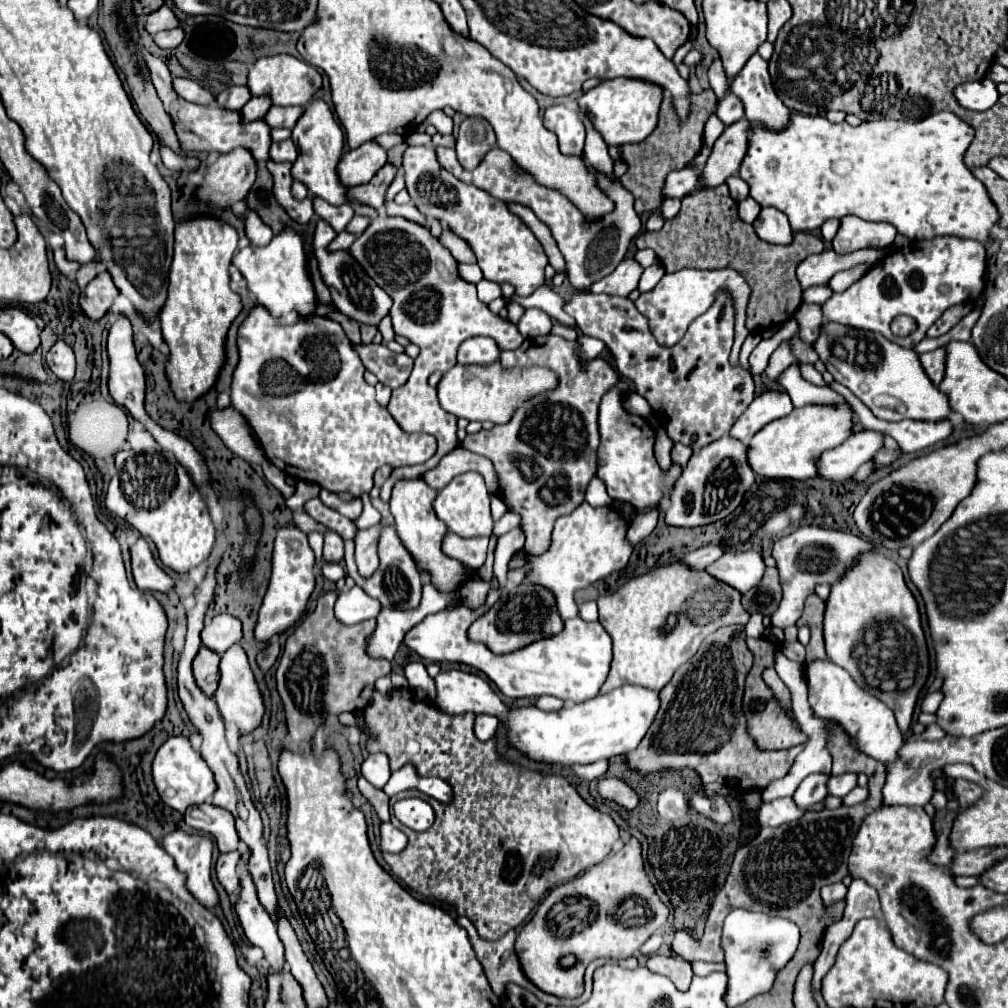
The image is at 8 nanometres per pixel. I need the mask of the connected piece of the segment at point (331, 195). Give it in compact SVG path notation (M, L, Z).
M319 98L311 100L303 108L303 114L293 128L291 138L299 152L297 160L291 166L293 180L303 182L313 196L319 196L331 204L343 204L347 188L341 188L341 184L337 180L337 172L335 172L337 160L341 158L341 150L343 150L343 132L341 132L341 126L337 124L329 104Z

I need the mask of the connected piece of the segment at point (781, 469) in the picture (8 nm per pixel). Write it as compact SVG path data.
M849 404L845 406L805 406L795 408L789 416L769 422L761 428L751 442L747 444L747 462L751 470L759 476L781 480L809 480L815 472L815 462L821 452L839 446L845 438L849 438L853 412Z

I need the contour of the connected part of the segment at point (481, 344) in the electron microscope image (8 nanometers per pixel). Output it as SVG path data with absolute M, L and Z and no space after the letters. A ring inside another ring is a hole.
M469 338L459 346L457 360L461 364L491 364L501 354L499 346L491 338Z

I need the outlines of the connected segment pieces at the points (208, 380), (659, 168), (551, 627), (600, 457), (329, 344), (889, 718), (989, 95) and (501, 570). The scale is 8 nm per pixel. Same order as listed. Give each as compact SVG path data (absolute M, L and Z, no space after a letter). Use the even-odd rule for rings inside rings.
M197 218L175 226L175 256L169 274L169 294L161 308L163 340L169 346L165 376L179 402L195 402L207 394L225 366L225 340L229 326L243 310L241 296L231 290L229 266L237 250L237 232L233 226Z
M703 90L701 94L693 94L689 120L685 124L681 124L677 120L677 114L673 112L669 96L665 96L661 102L661 108L659 108L659 122L657 122L657 128L653 130L653 134L649 134L639 144L621 146L621 160L627 164L627 172L621 176L621 184L625 188L629 188L629 192L633 194L637 212L653 212L657 206L661 206L663 200L659 196L659 190L665 180L663 170L667 170L667 174L669 174L673 170L685 168L687 162L693 160L693 156L703 146L703 128L705 128L705 122L709 120L709 116L715 112L715 108L717 108L717 96L713 94L713 90Z
M521 584L505 592L501 600L497 600L483 616L479 616L467 630L467 636L471 642L485 644L495 654L505 654L523 648L533 640L553 636L561 632L561 628L563 628L563 620L557 616L553 596L549 596L545 588L537 588L533 584Z
M619 384L617 388L609 390L603 396L601 406L599 406L601 444L597 450L597 476L605 482L607 494L613 500L629 502L637 510L649 510L649 508L655 508L657 502L671 492L673 482L681 474L681 468L673 464L667 474L659 468L653 456L655 430L645 418L625 412L621 404L623 394L625 394L625 384Z
M255 306L239 328L237 346L241 358L231 384L233 408L241 412L253 428L267 460L287 476L319 484L331 492L361 496L371 492L373 474L383 464L391 464L395 468L421 464L435 454L437 444L433 436L405 432L387 408L377 404L375 388L363 380L365 366L357 352L353 352L349 338L337 322L321 316L315 316L313 320L297 320L297 316L273 320L267 316L265 308ZM267 386L281 386L285 394L267 394Z
M817 658L805 664L803 676L809 686L809 704L817 716L837 720L849 736L855 736L859 740L859 750L867 756L879 762L897 758L897 750L903 746L903 734L895 722L893 712L881 700L859 688L847 670L833 664L829 658Z
M983 78L983 82L977 80L977 82L957 84L953 90L953 96L963 108L973 112L985 112L997 102L999 92L989 78Z
M517 526L513 528L511 532L503 534L497 542L497 548L495 548L495 578L501 586L505 586L507 582L507 564L513 556L513 552L517 552L519 548L523 548L525 544L525 534L523 534L523 528Z

